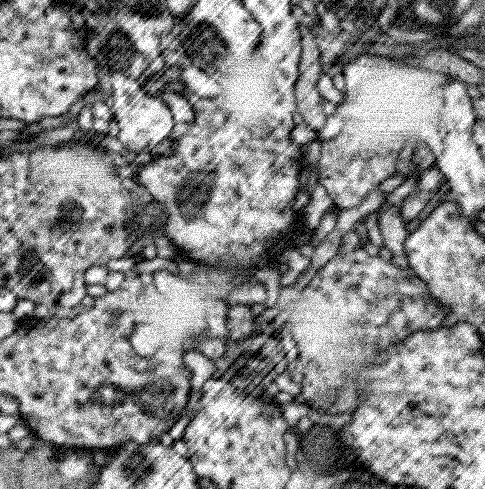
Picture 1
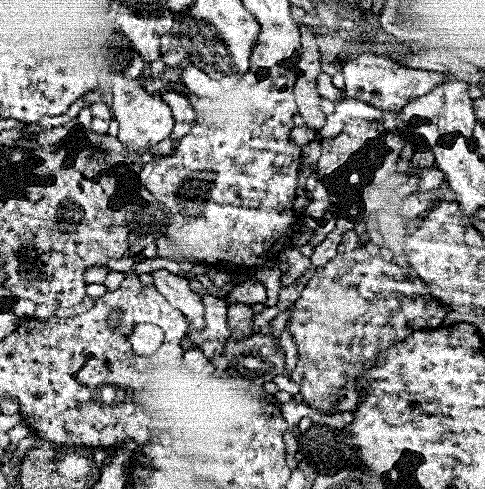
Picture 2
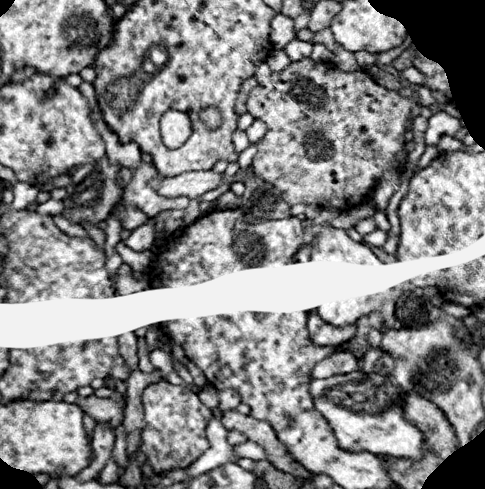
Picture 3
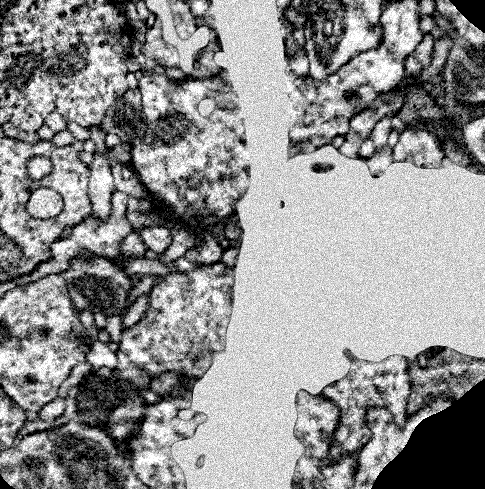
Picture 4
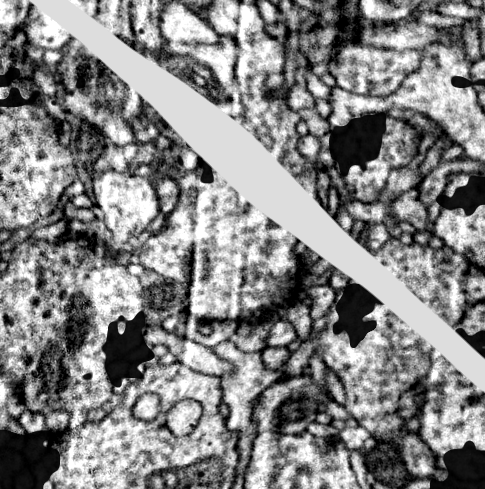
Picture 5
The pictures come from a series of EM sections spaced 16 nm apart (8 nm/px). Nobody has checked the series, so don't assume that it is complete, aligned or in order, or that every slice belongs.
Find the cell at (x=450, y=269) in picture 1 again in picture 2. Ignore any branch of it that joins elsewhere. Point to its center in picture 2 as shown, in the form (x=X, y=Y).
(x=462, y=270)

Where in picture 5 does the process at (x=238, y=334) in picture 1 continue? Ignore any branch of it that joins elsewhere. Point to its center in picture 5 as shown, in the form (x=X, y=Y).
(x=276, y=357)

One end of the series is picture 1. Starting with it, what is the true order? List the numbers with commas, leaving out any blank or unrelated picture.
1, 2, 3, 4, 5

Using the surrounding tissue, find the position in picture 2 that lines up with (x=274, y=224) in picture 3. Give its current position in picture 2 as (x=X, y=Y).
(x=158, y=193)

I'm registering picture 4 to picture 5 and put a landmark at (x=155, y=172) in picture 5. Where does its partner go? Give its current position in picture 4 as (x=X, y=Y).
(x=215, y=44)

